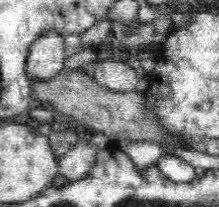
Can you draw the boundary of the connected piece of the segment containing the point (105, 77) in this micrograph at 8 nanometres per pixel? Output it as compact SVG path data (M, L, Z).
M103 60L101 64L95 65L94 68L92 78L101 86L117 92L135 90L138 78L133 72L133 68L129 68L127 64L113 62L113 60Z

